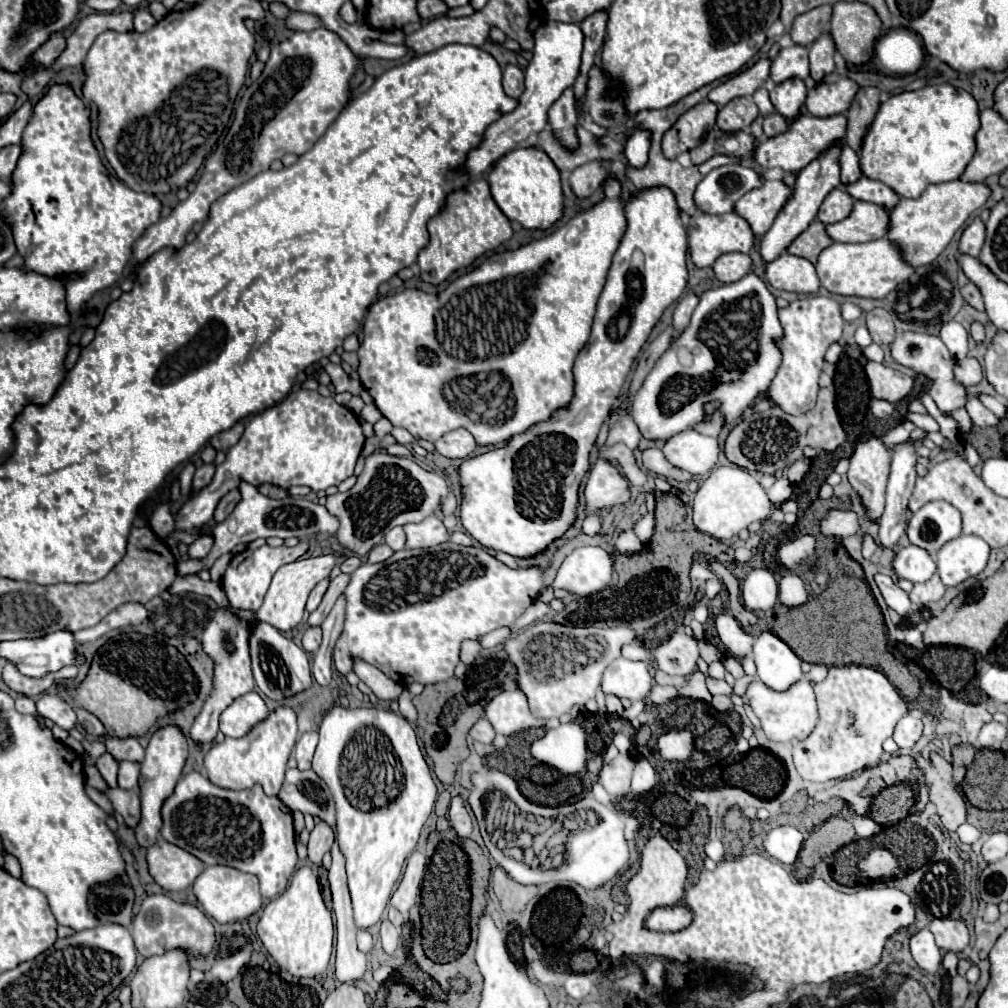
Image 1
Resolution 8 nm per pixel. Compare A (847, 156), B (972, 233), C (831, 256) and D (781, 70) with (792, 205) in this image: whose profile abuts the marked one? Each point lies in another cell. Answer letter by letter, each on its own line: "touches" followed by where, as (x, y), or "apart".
A: touches (840, 165)
B: apart
C: apart
D: apart

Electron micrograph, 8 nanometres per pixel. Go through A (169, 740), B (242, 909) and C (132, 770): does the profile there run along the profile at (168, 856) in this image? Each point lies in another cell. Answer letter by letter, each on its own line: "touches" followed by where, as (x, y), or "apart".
A: touches (152, 843)
B: touches (197, 876)
C: apart

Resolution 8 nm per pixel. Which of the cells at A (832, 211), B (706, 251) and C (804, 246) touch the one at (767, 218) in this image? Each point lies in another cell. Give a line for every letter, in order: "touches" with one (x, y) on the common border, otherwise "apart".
A: apart
B: touches (747, 223)
C: apart

